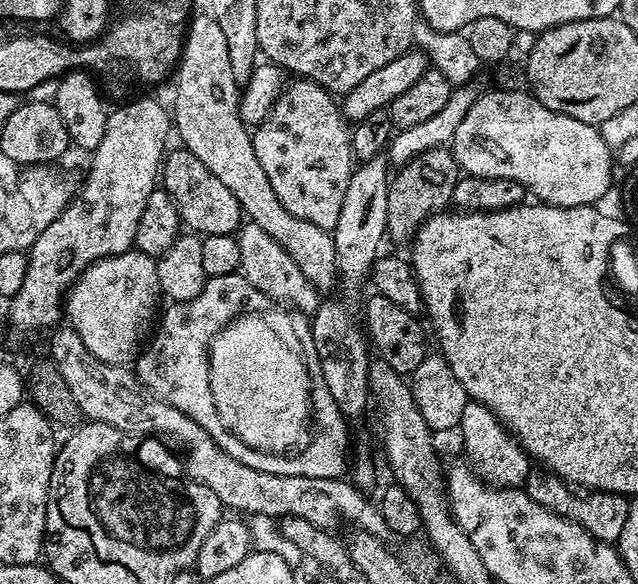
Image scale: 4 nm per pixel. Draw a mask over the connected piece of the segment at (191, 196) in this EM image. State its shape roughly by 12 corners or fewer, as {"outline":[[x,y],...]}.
{"outline":[[169,149],[162,189],[189,231],[236,234],[234,192],[194,156]]}

